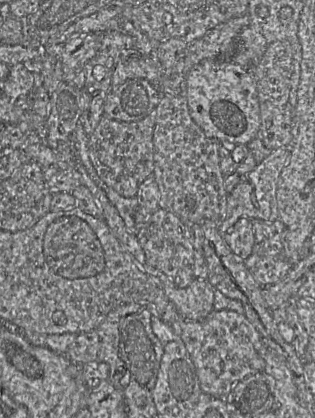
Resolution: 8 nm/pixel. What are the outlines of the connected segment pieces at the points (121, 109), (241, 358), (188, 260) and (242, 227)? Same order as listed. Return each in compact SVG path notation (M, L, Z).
M127 79L114 85L108 95L106 115L124 123L138 122L154 112L159 91L149 80Z
M212 311L201 320L181 319L168 328L186 348L202 392L225 399L238 382L255 372L261 372L261 337L243 313Z
M157 208L139 227L137 237L147 260L165 273L178 288L186 288L194 280L194 254L188 236L187 222L177 214Z
M247 218L237 219L223 234L223 241L238 260L246 263L255 247L255 231L252 221Z

